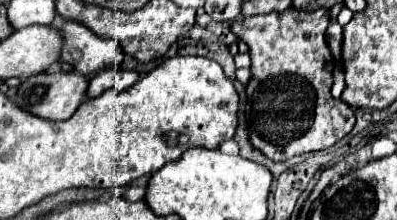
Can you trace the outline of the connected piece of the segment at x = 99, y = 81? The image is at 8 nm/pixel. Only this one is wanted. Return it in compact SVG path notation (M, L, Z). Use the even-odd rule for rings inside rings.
M106 68L106 70L100 70L100 74L96 74L90 80L88 96L96 98L96 96L100 96L102 92L106 92L110 88L122 92L122 90L130 88L136 82L138 82L136 72L130 72L130 70L124 70L124 68Z

